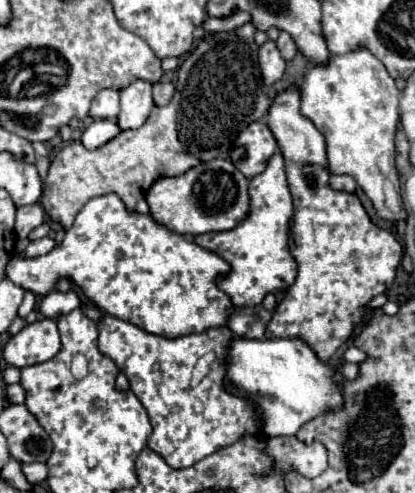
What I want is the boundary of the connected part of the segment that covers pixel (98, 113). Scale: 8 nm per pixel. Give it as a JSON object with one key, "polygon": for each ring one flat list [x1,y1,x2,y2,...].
{"polygon":[[102,89,90,107,90,117,94,119,110,119,114,121,120,113,120,103,118,103,118,91,114,89]]}

